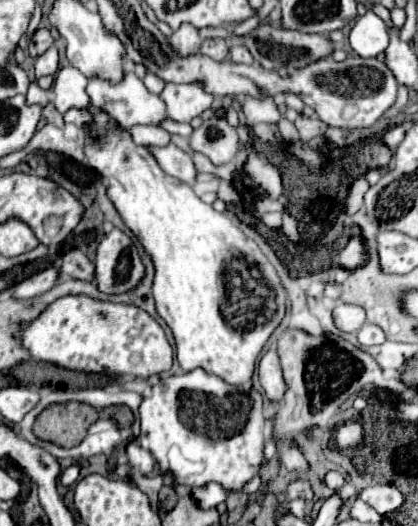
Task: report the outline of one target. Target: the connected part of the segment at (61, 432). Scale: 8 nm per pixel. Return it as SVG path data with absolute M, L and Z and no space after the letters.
M61 403L49 405L39 413L33 425L33 433L59 447L75 447L85 437L87 429L99 419L97 409L85 403Z

